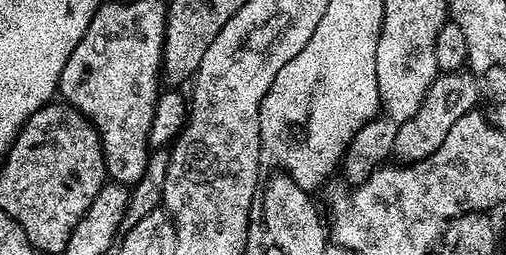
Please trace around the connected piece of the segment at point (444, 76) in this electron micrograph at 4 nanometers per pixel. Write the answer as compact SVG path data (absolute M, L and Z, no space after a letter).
M467 70L437 74L436 79L426 90L425 99L421 101L418 111L398 129L392 155L400 158L397 160L404 165L417 163L430 157L442 145L442 141L446 141L446 133L454 129L454 124L466 113L477 110L480 102L481 97L479 89L476 88L476 78Z

